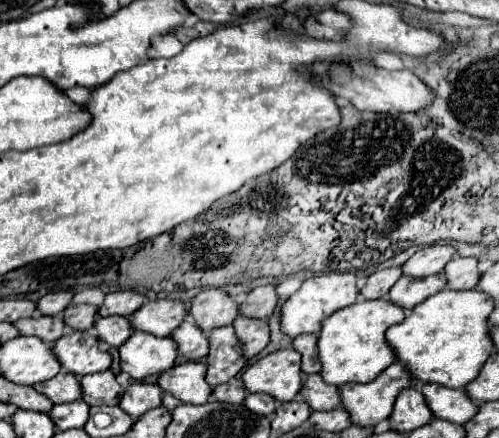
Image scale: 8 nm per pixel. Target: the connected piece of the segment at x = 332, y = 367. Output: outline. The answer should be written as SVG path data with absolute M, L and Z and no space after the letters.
M385 299L357 301L327 317L321 325L321 335L317 337L317 357L321 361L323 381L337 387L345 383L373 381L383 369L387 369L395 361L395 355L385 341L385 331L403 319L405 311Z

